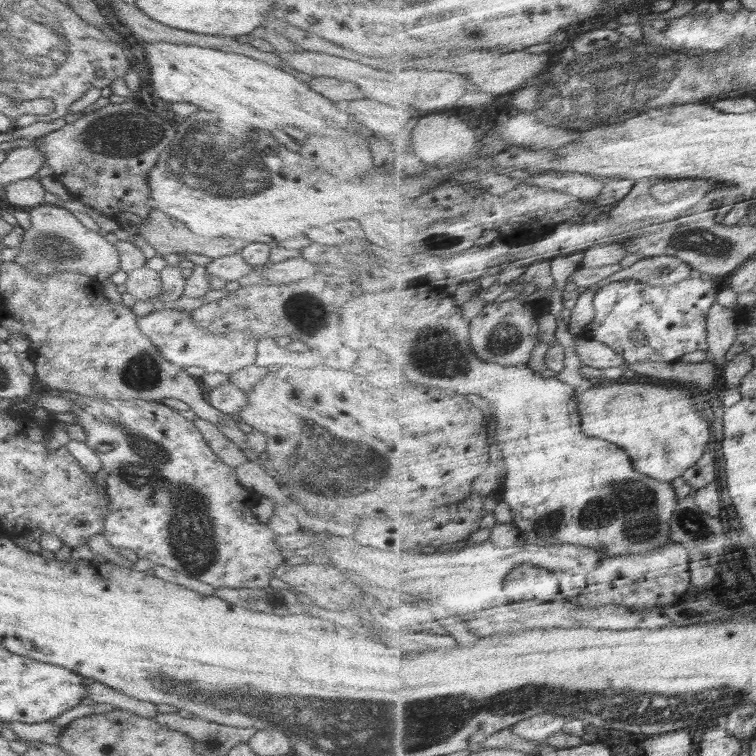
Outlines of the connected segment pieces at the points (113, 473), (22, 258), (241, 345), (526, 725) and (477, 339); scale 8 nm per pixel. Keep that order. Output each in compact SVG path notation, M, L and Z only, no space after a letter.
M59 391L52 393L53 395L62 396L68 400L73 400L72 414L76 415L76 425L82 427L86 431L85 444L95 451L96 455L102 461L102 466L108 475L108 500L110 500L109 514L105 517L105 525L102 529L102 534L106 540L114 548L125 548L135 552L138 558L148 559L154 565L162 565L166 568L172 568L188 578L197 578L206 584L210 584L216 588L254 588L263 589L270 584L270 581L275 578L275 568L280 567L286 561L284 553L277 545L276 534L266 523L261 523L252 514L250 505L250 498L252 498L252 491L243 488L238 481L236 469L232 466L226 465L216 454L209 448L204 440L202 434L196 430L196 426L192 421L187 420L181 416L180 411L176 411L169 406L166 406L161 401L149 401L142 399L103 399L98 397L84 396L70 391Z
M42 204L30 210L31 226L24 231L14 260L27 271L51 275L76 271L103 282L120 269L118 249L110 240L82 225L74 214L59 204Z
M174 308L153 310L145 316L137 317L137 325L169 363L183 369L199 366L206 373L224 372L231 375L255 364L258 340L250 331L228 331L226 335L211 333L197 325L188 312Z
M555 712L546 713L515 724L512 732L530 742L547 741L550 736L561 734L569 722L566 716L558 716Z
M509 299L489 303L471 323L471 339L477 355L493 363L526 366L541 342L541 319L547 314L546 310L549 310L549 303L542 300Z

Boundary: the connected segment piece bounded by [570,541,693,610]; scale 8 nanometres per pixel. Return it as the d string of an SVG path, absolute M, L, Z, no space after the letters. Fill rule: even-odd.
M670 541L660 552L653 554L650 558L638 558L638 562L644 562L644 570L652 570L654 578L646 576L644 580L632 580L632 578L622 578L616 582L604 582L604 584L588 585L578 598L570 598L574 604L582 606L608 606L608 604L618 604L618 606L628 606L634 610L654 610L660 606L668 607L670 604L676 605L680 598L688 592L688 586L692 582L690 550L682 543Z

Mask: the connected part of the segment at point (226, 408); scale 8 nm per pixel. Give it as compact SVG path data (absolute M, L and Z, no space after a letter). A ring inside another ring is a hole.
M227 381L214 388L206 389L206 399L224 415L236 419L242 412L242 407L248 404L247 393L240 390L232 381Z

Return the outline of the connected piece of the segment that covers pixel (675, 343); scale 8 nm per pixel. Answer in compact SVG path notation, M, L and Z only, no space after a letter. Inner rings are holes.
M689 278L672 286L656 286L639 280L622 280L614 282L602 288L595 296L595 309L597 317L595 321L587 328L586 336L588 338L599 340L604 344L613 346L624 358L628 364L634 365L643 362L679 362L679 359L690 352L698 350L709 350L709 312L712 306L718 302L718 288L716 282L712 279L702 280L699 278ZM640 330L647 339L644 345L638 345L632 341L632 332Z

